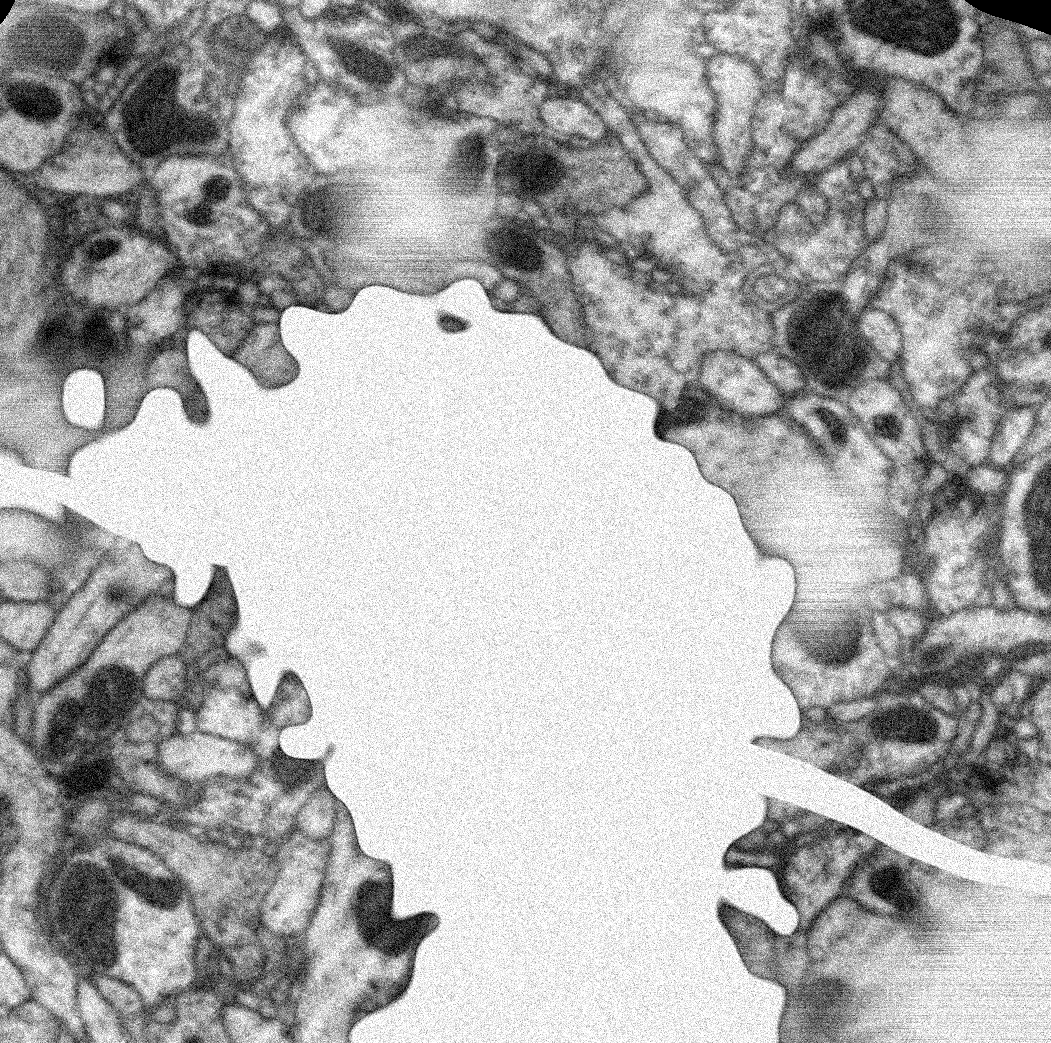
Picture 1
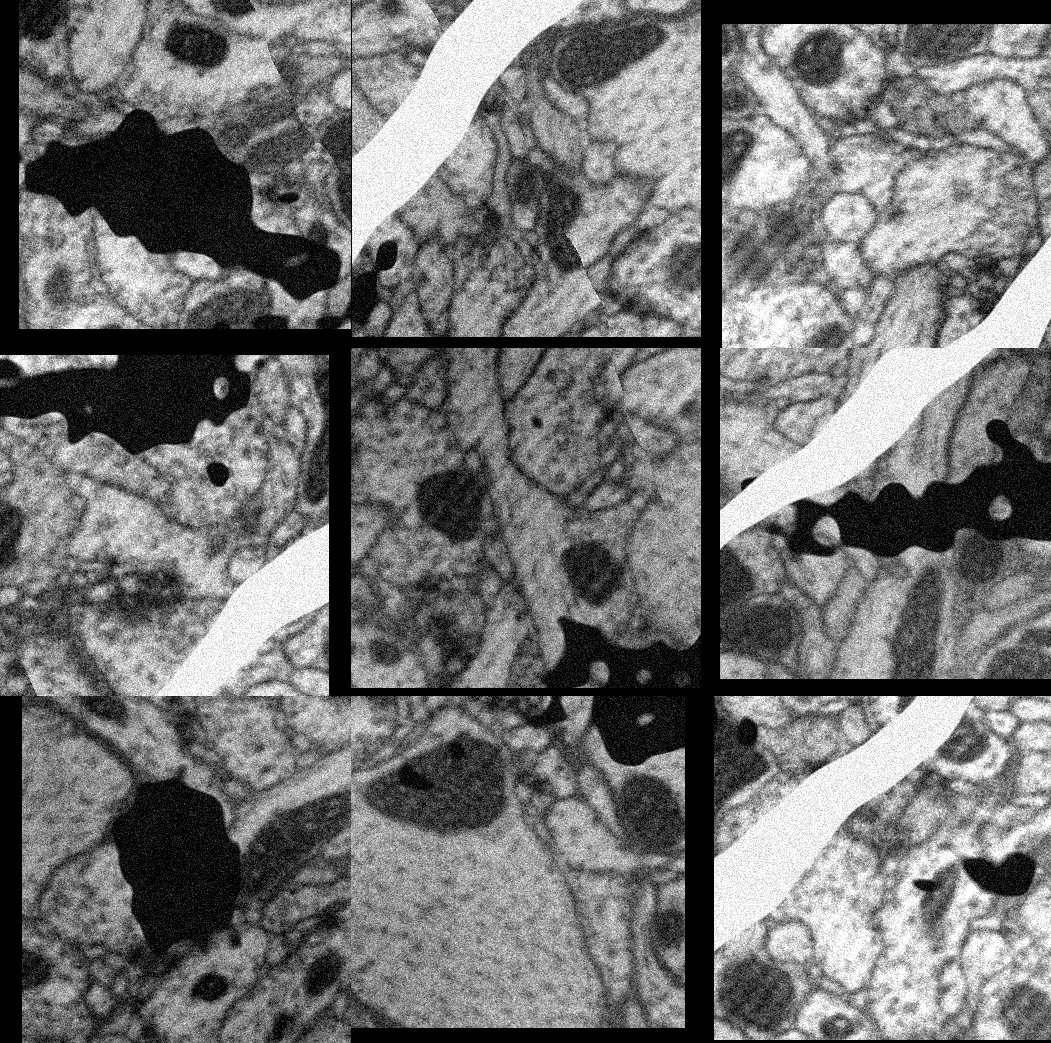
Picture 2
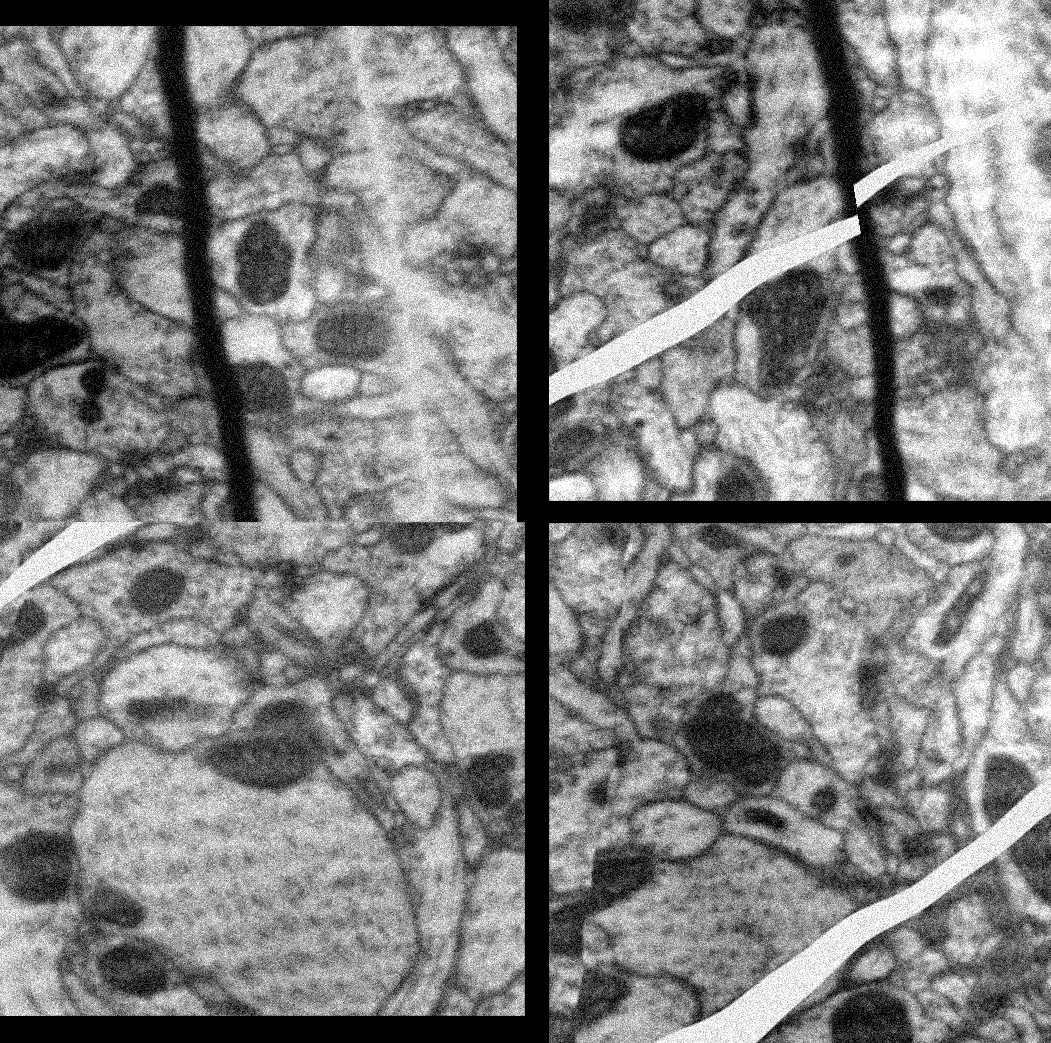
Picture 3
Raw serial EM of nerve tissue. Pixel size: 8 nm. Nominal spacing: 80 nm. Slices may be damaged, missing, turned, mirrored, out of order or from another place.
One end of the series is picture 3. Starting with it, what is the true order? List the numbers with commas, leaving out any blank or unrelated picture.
3, 1, 2

